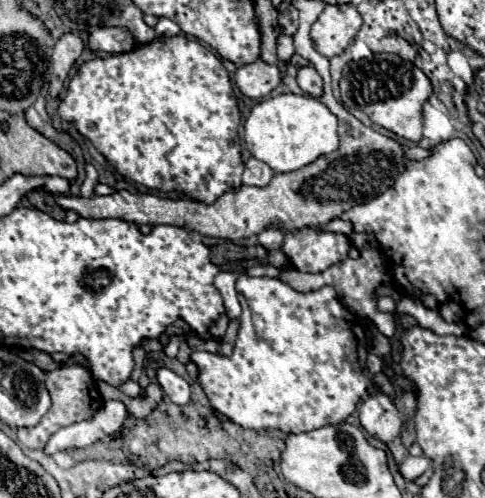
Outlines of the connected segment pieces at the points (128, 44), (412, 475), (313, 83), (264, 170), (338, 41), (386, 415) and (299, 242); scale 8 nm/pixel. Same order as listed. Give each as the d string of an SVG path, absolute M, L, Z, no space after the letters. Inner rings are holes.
M99 28L89 36L89 48L93 52L103 50L109 54L121 54L133 50L133 46L135 46L135 38L123 28ZM121 34L125 38L119 38Z
M407 456L405 462L401 464L401 474L405 480L417 480L427 468L431 466L431 462L425 458L425 456Z
M305 66L299 70L297 74L297 82L299 82L299 88L311 96L311 98L321 98L321 92L323 92L323 82L321 82L321 76L317 74L315 68L311 66Z
M249 158L245 164L245 172L243 172L243 184L261 188L261 186L267 186L271 182L273 174L275 172L265 162L261 162L257 158Z
M327 4L311 28L315 50L329 58L341 54L361 24L363 20L353 4Z
M373 392L361 402L359 420L371 436L379 438L385 444L397 438L403 426L403 416L399 414L391 398L383 392Z
M301 228L285 232L281 250L299 272L323 272L347 258L351 242L341 232L321 228Z

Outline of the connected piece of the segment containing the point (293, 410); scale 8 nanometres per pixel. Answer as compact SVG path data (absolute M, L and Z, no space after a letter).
M247 274L237 278L235 288L243 314L233 354L193 352L193 362L199 366L199 384L213 408L243 428L279 428L283 432L309 432L327 424L339 424L353 414L371 384L365 366L369 344L363 326L337 300L335 290L323 286L315 292L301 294L277 278L251 278Z

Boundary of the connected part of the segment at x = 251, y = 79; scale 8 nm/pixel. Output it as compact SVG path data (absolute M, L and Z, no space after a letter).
M257 60L253 64L245 64L245 66L237 68L233 80L243 96L259 100L259 98L269 96L279 86L281 72L277 66Z

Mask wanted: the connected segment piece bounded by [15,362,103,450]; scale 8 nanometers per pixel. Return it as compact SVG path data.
M61 362L55 370L47 372L45 386L49 388L49 394L51 394L51 400L53 400L49 412L33 428L15 428L19 442L23 446L31 448L31 450L43 450L47 440L51 438L51 434L55 434L59 428L75 424L75 422L89 420L89 418L93 418L97 414L97 410L103 408L103 398L101 398L101 394L97 390L97 382L93 380L91 372L85 366L81 366L81 364Z

